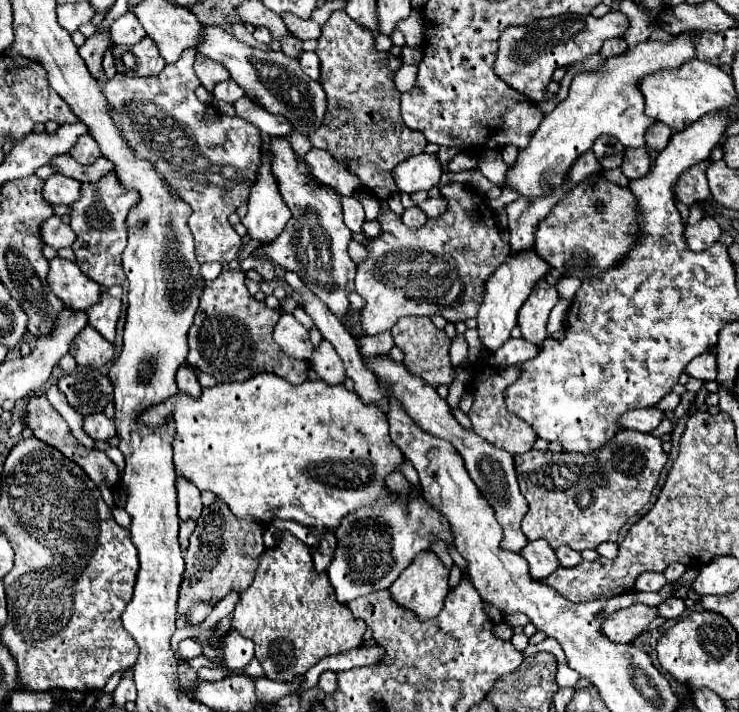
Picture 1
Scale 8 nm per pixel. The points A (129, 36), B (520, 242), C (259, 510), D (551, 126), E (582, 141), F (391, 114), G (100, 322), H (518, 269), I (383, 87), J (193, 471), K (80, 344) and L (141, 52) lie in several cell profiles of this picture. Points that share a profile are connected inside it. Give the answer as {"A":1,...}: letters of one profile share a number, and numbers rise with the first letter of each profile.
{"A":1,"B":2,"C":3,"D":4,"E":4,"F":5,"G":6,"H":7,"I":5,"J":3,"K":8,"L":9}

